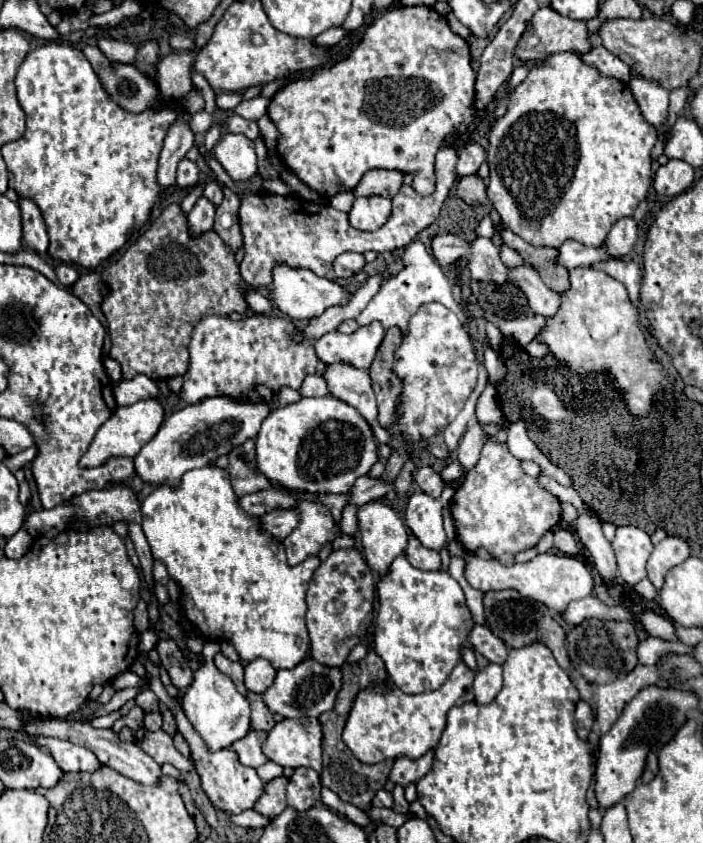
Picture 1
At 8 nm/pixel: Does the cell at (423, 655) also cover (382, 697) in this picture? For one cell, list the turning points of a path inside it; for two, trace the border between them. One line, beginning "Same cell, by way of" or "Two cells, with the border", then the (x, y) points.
Two cells, with the border (389, 681), (392, 681), (396, 688), (402, 690), (404, 694), (414, 695), (433, 692), (441, 688), (442, 684), (452, 673), (452, 670), (462, 663)

